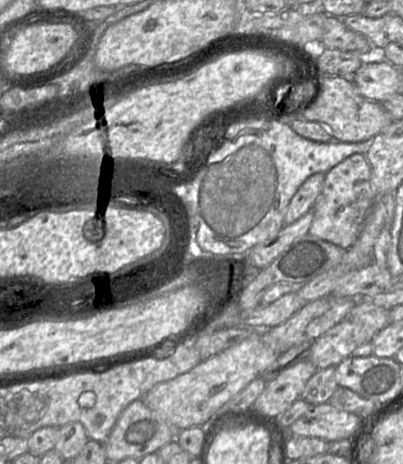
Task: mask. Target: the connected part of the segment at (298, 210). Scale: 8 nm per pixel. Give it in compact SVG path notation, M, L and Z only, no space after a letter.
M319 172L309 176L292 197L285 216L285 225L292 224L311 210L324 185L325 173Z

